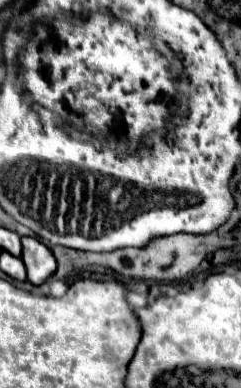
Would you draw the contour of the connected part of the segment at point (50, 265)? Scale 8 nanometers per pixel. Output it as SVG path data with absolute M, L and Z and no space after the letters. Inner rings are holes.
M24 236L23 239L23 263L27 267L27 279L33 285L43 285L57 269L57 261L47 245L43 245L35 237Z

